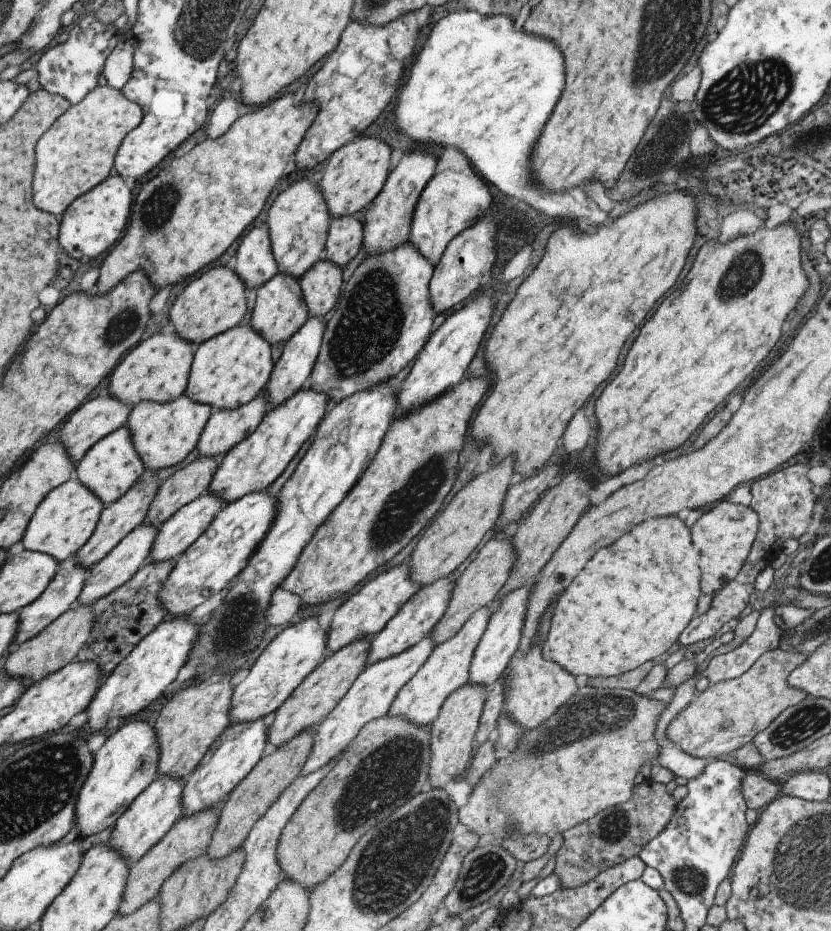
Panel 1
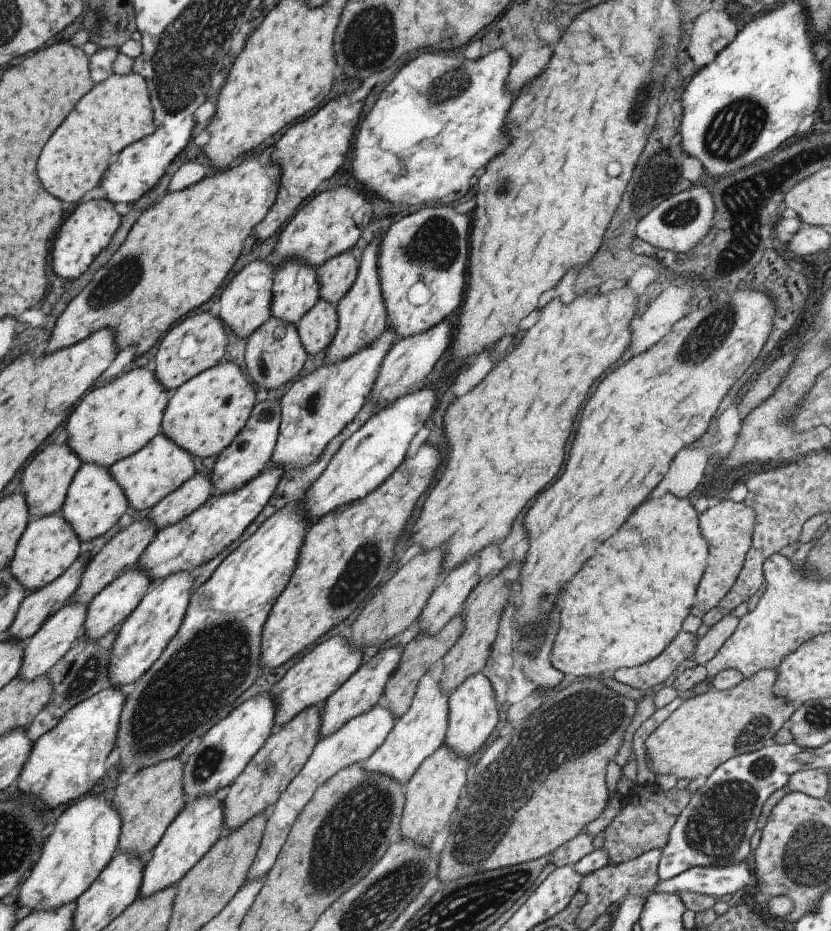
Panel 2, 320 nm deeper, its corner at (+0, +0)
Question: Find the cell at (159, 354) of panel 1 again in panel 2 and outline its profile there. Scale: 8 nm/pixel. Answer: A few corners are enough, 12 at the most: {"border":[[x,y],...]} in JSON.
{"border":[[141,368],[71,410],[66,445],[108,469],[160,432],[169,396]]}

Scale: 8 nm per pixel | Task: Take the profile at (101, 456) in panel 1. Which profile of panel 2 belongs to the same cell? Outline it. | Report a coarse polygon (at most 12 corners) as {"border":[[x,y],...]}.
{"border":[[83,463],[59,512],[82,543],[121,518],[125,495]]}

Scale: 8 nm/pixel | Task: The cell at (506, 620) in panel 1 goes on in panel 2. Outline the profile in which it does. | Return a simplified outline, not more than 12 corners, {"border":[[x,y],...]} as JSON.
{"border":[[473,673],[448,696],[443,744],[467,758],[497,724],[490,681]]}

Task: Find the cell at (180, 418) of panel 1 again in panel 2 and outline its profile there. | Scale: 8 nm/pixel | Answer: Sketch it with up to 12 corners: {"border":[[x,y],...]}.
{"border":[[157,433],[109,474],[145,510],[198,470]]}

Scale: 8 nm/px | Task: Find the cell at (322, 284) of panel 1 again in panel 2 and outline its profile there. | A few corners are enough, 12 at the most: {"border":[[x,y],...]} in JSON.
{"border":[[322,299],[295,329],[306,354],[328,346],[335,306]]}

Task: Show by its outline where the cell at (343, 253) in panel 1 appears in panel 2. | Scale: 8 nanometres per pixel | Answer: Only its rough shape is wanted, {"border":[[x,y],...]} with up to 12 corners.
{"border":[[345,253],[314,273],[319,299],[335,306],[351,288],[358,262]]}

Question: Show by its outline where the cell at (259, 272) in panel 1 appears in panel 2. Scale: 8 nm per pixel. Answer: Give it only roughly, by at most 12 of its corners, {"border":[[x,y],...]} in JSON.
{"border":[[252,261],[219,296],[238,339],[270,318],[273,268]]}

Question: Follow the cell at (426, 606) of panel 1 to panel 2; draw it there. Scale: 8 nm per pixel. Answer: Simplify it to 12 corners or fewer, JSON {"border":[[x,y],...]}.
{"border":[[402,649],[378,652],[319,713],[319,739],[379,704]]}

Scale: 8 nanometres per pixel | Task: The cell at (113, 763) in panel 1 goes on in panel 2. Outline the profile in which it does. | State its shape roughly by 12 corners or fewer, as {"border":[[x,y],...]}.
{"border":[[105,787],[61,812],[14,901],[76,901],[113,858]]}

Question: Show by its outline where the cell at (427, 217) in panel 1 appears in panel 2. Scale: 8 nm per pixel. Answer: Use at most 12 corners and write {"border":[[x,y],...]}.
{"border":[[420,208],[382,234],[395,342],[459,306],[469,218]]}

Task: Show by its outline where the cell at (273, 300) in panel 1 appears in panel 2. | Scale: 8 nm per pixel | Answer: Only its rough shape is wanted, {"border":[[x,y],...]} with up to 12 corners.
{"border":[[271,316],[246,338],[255,390],[279,388],[306,364],[295,326]]}

